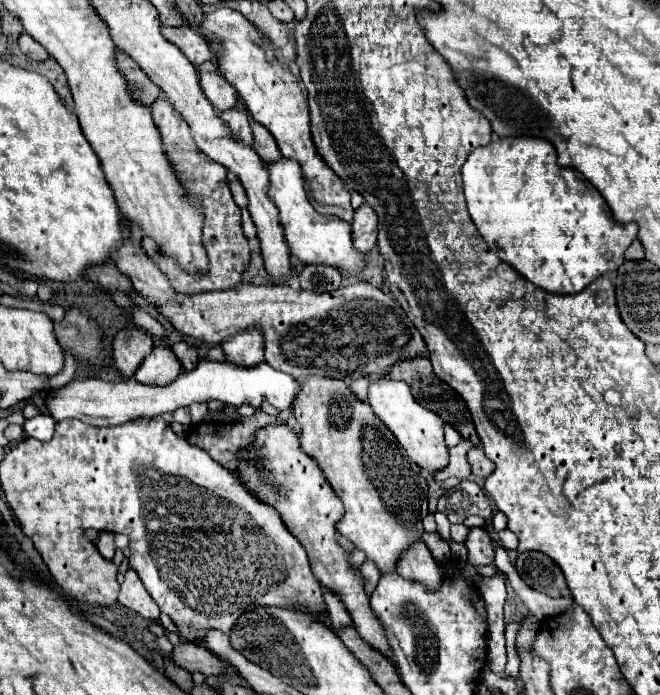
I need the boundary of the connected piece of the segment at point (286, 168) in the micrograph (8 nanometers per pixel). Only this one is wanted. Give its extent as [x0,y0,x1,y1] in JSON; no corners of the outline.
[268,158,366,274]

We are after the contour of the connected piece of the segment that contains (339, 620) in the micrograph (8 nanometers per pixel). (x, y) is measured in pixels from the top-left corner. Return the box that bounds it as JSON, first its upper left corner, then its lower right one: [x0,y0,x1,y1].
[324,588,352,626]

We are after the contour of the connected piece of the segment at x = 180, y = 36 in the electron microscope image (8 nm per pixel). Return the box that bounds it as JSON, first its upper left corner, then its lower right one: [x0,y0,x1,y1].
[162,26,212,66]

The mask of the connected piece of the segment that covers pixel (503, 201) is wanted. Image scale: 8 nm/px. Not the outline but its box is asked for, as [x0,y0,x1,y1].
[462,136,638,294]

